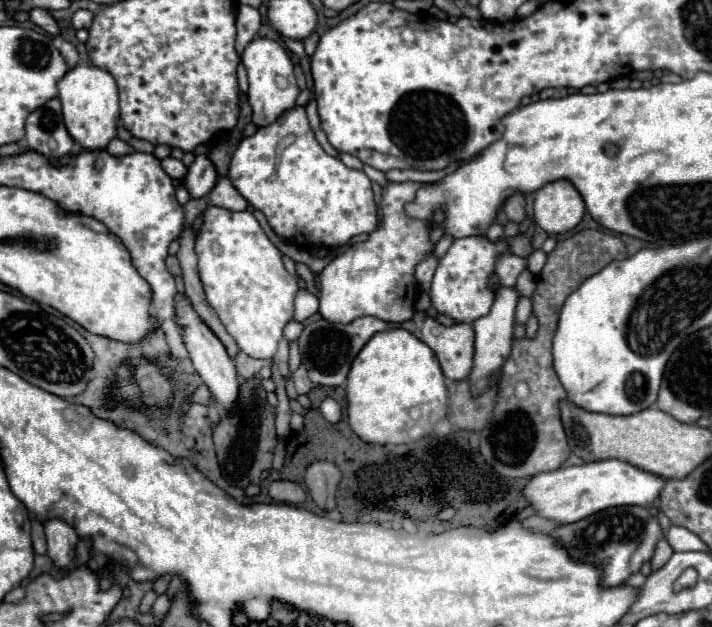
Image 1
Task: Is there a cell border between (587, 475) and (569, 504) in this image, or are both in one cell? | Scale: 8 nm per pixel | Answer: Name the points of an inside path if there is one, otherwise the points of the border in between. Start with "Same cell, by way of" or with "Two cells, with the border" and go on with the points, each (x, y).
Same cell, by way of (574, 500)

